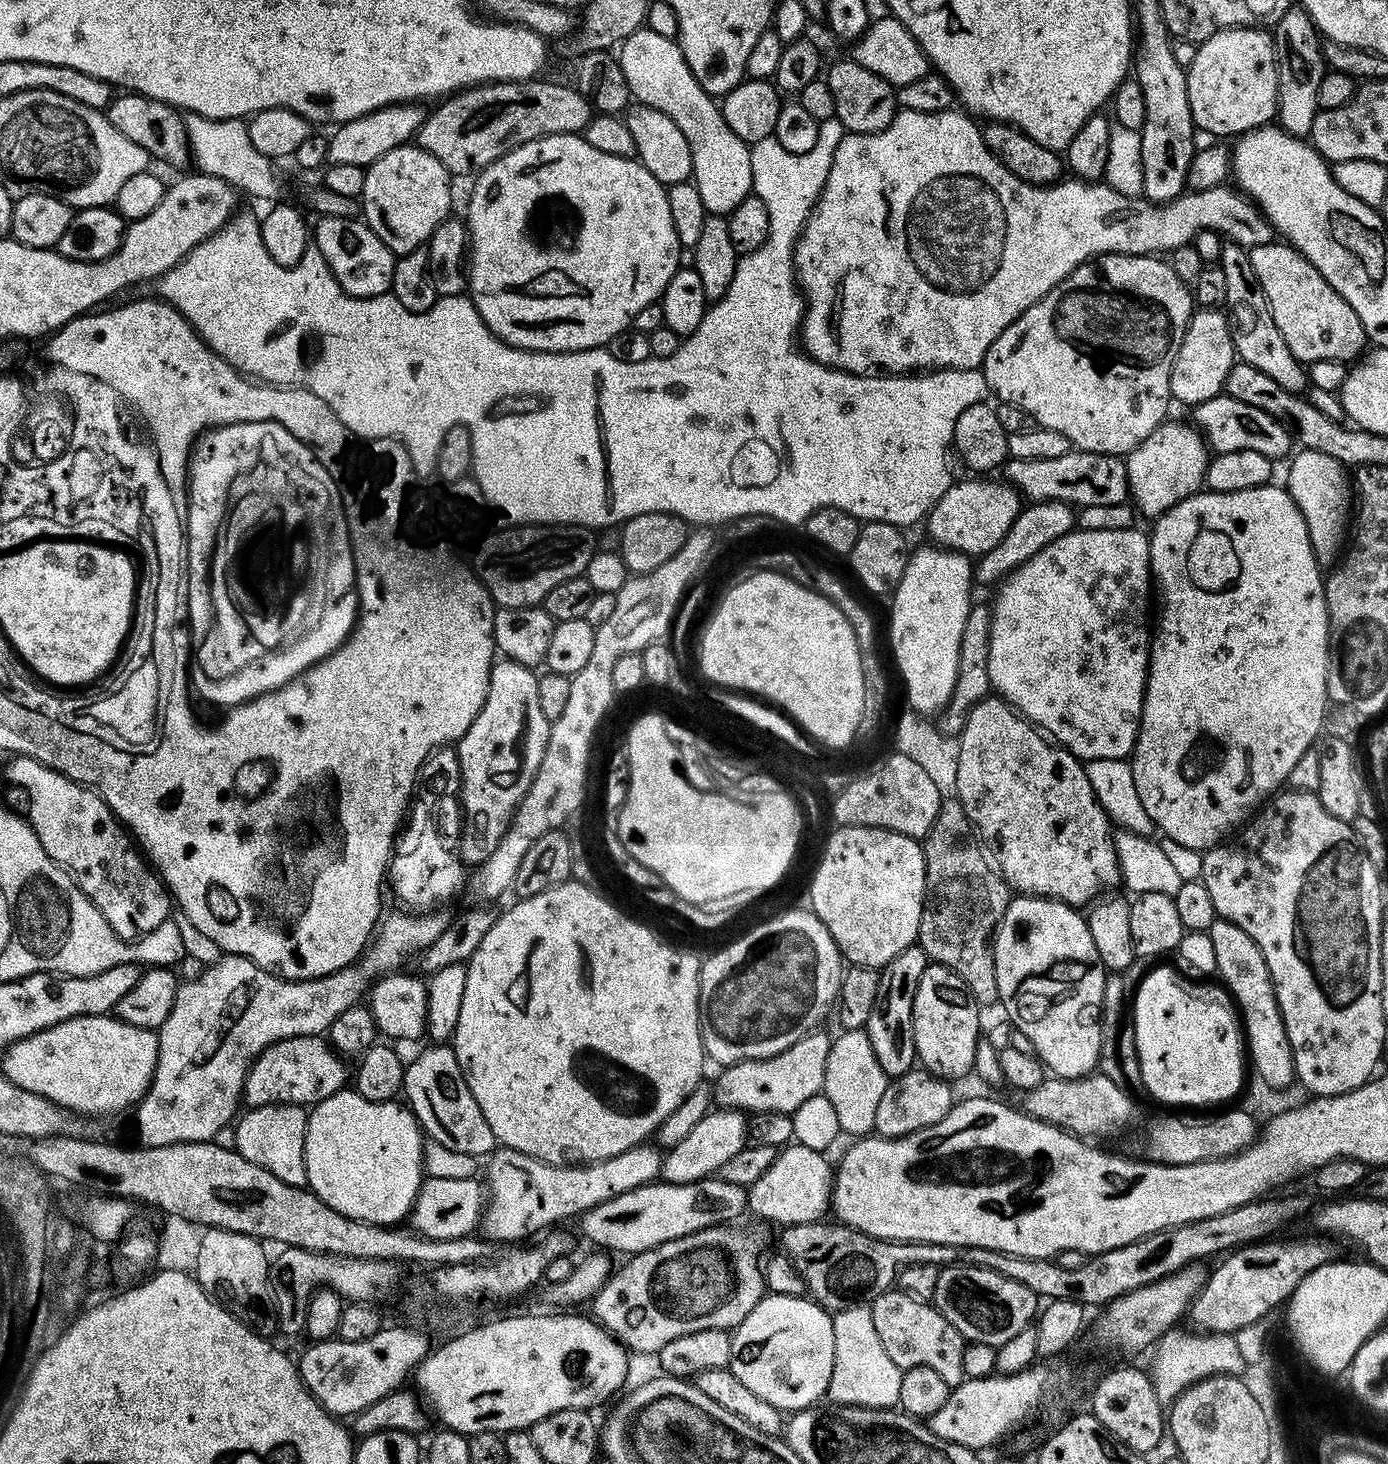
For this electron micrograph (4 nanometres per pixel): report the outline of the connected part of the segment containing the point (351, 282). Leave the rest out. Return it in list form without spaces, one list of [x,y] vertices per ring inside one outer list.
[[[321,215],[317,220],[317,224],[314,224],[314,246],[322,254],[322,258],[326,258],[338,286],[342,286],[342,290],[348,296],[357,296],[358,298],[389,295],[392,291],[392,279],[398,257],[395,252],[390,251],[386,242],[382,242],[382,238],[378,238],[378,234],[374,234],[374,230],[360,218]]]

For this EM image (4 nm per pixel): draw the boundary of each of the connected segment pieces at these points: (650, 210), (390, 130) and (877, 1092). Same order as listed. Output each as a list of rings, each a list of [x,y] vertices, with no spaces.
[[[559,132],[553,136],[543,136],[537,140],[526,142],[522,146],[510,150],[505,156],[498,158],[490,166],[483,168],[475,177],[474,183],[476,185],[473,186],[472,197],[468,200],[468,216],[466,215],[466,231],[470,241],[470,267],[467,269],[467,291],[470,293],[472,307],[478,310],[482,322],[486,322],[488,329],[498,339],[510,346],[521,348],[527,352],[585,352],[591,348],[604,348],[620,332],[626,332],[632,327],[632,319],[634,314],[638,314],[638,310],[643,310],[645,306],[650,306],[659,301],[660,297],[664,295],[670,278],[674,278],[676,269],[681,267],[682,260],[680,260],[680,255],[682,255],[682,249],[678,242],[678,234],[674,234],[674,221],[670,218],[670,202],[668,201],[667,187],[660,184],[658,178],[654,178],[654,174],[650,174],[650,170],[646,170],[646,166],[642,166],[639,160],[626,156],[615,156],[614,154],[602,154],[602,150],[594,150],[594,146],[590,146],[590,142],[586,142],[583,135]]]
[[[419,103],[390,104],[386,108],[379,108],[365,116],[348,120],[345,124],[331,133],[328,141],[328,164],[341,164],[342,166],[358,166],[367,169],[382,154],[394,150],[398,146],[409,143],[415,137],[417,130],[422,126],[426,112]]]
[[[865,1029],[841,1031],[832,1041],[829,1057],[826,1060],[824,1094],[837,1111],[841,1131],[854,1138],[869,1135],[874,1130],[874,1117],[879,1099],[885,1093],[888,1077],[882,1070],[870,1044]]]

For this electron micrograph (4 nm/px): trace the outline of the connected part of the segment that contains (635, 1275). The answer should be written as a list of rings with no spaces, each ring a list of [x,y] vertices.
[[[735,1223],[715,1224],[709,1228],[698,1230],[694,1234],[686,1234],[682,1238],[674,1238],[670,1242],[662,1242],[662,1246],[654,1246],[645,1252],[638,1252],[627,1257],[628,1260],[624,1265],[617,1267],[609,1276],[607,1282],[597,1290],[596,1295],[590,1301],[591,1315],[597,1324],[601,1324],[604,1329],[611,1332],[625,1348],[636,1352],[652,1352],[659,1354],[662,1346],[666,1346],[666,1342],[674,1342],[674,1338],[682,1338],[682,1334],[694,1334],[698,1330],[714,1330],[722,1328],[725,1330],[734,1330],[744,1321],[746,1314],[750,1314],[750,1310],[754,1310],[754,1306],[758,1306],[758,1302],[763,1300],[766,1295],[764,1269],[762,1267],[762,1255],[760,1251],[764,1248],[764,1236],[760,1232],[755,1232],[752,1228],[736,1228]]]

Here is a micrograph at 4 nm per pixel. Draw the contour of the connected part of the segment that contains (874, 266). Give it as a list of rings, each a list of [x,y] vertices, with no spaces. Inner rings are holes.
[[[900,110],[892,119],[892,124],[886,126],[886,130],[878,134],[850,132],[844,135],[842,142],[838,142],[838,150],[834,150],[834,158],[826,174],[824,188],[820,191],[820,197],[816,199],[816,206],[808,215],[803,230],[800,231],[796,253],[792,259],[796,263],[796,282],[802,289],[806,305],[802,321],[802,348],[819,364],[825,364],[827,368],[837,368],[840,372],[857,374],[872,374],[877,370],[884,374],[919,374],[942,368],[979,369],[984,363],[990,346],[999,338],[1002,330],[1010,327],[1021,314],[1030,310],[1030,306],[1034,306],[1034,302],[1041,300],[1054,286],[1062,283],[1079,264],[1087,264],[1088,261],[1105,254],[1121,256],[1170,254],[1178,246],[1193,243],[1200,231],[1214,231],[1221,238],[1238,243],[1245,249],[1259,244],[1273,243],[1274,229],[1271,222],[1243,192],[1232,186],[1221,186],[1201,192],[1188,190],[1166,204],[1153,204],[1151,200],[1143,198],[1124,197],[1104,182],[1096,182],[1089,186],[1082,179],[1068,178],[1070,180],[1065,179],[1055,186],[1025,187],[1024,204],[1016,204],[1020,200],[1022,182],[1013,172],[1004,171],[1000,163],[990,154],[990,150],[984,145],[981,125],[979,123],[976,125],[977,121],[971,115],[956,111],[922,114]],[[967,184],[976,191],[978,199],[985,200],[988,204],[958,205],[957,214],[976,216],[977,224],[952,224],[952,208],[944,204],[948,200],[947,188],[964,188]]]

